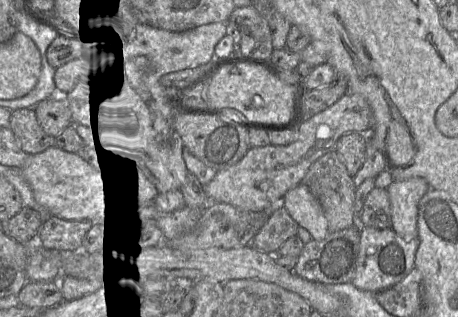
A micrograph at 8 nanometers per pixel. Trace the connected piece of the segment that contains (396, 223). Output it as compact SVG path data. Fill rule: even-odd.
M421 177L394 180L387 188L391 206L391 228L407 241L418 238L418 205L430 188L428 182Z

